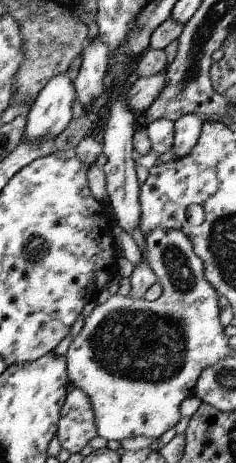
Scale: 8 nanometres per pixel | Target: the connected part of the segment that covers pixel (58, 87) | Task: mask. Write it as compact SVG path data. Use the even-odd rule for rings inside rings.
M66 73L54 77L26 112L27 125L21 140L42 145L57 137L72 120L71 108L76 96L77 90Z

